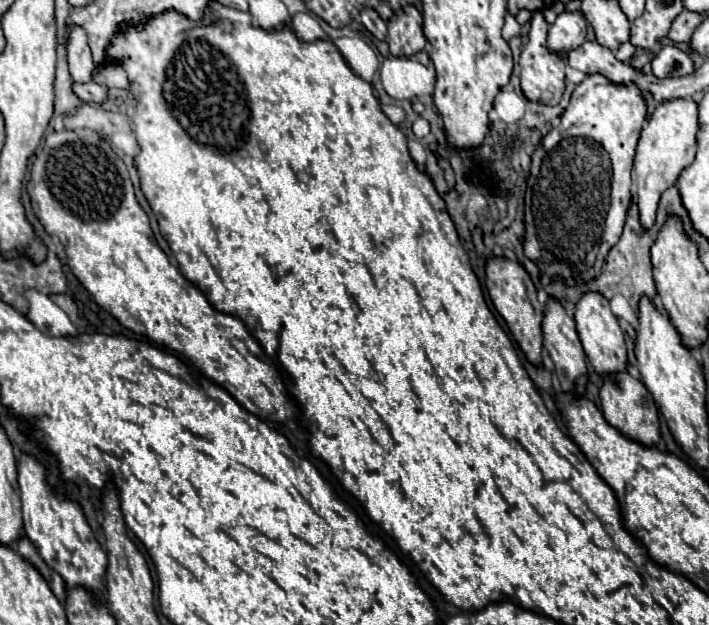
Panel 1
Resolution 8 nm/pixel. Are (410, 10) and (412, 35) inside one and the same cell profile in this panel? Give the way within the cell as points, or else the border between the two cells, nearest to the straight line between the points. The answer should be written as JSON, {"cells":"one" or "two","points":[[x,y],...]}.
{"cells":"one","points":[[412,23]]}

